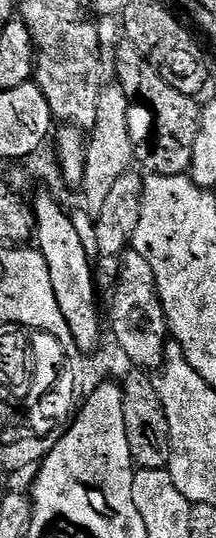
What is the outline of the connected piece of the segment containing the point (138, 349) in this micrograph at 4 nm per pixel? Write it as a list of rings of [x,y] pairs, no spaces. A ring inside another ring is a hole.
[[[130,246],[119,257],[117,284],[113,288],[105,316],[111,324],[111,336],[118,339],[123,350],[131,356],[135,368],[153,372],[162,369],[166,363],[165,340],[169,323],[165,308],[157,290],[157,278],[150,260],[136,247]]]

